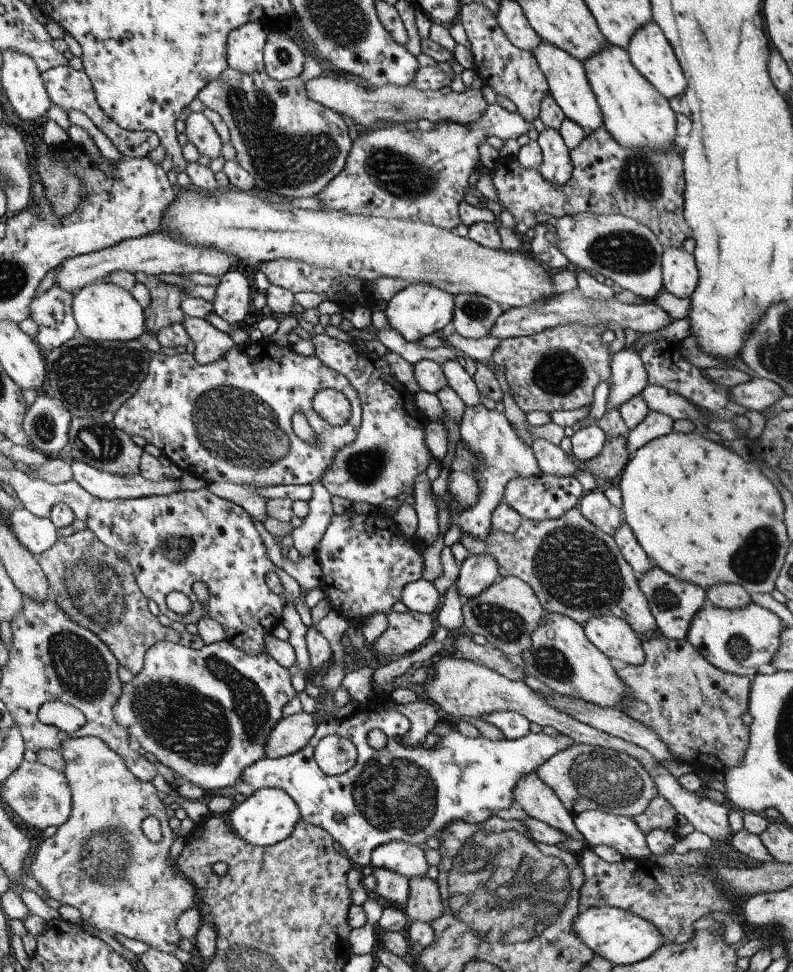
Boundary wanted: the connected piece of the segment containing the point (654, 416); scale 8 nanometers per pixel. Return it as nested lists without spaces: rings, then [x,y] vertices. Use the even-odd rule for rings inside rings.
[[[649,409],[640,424],[629,431],[627,449],[630,454],[634,454],[651,440],[671,433],[673,431],[673,422],[674,420],[671,416]]]

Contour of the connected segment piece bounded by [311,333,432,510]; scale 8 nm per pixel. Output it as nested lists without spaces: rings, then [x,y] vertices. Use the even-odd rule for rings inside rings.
[[[326,333],[312,335],[311,341],[315,346],[314,356],[326,366],[343,374],[356,389],[361,402],[361,425],[356,440],[339,450],[320,481],[331,496],[341,496],[351,500],[352,503],[368,502],[373,510],[380,509],[380,505],[386,498],[397,497],[400,494],[412,494],[415,476],[426,471],[430,464],[430,455],[432,456],[425,441],[424,428],[427,421],[415,409],[412,402],[413,394],[410,394],[407,388],[398,382],[390,365],[376,353],[356,352],[350,343],[332,338]]]

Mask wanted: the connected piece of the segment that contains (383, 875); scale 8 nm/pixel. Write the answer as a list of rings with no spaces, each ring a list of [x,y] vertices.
[[[373,867],[372,873],[377,885],[371,894],[384,905],[392,904],[404,909],[409,895],[409,880],[395,870],[382,867]]]

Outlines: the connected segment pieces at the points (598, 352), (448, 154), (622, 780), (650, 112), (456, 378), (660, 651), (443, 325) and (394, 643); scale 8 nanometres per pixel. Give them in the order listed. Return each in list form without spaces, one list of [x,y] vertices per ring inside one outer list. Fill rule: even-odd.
[[[572,323],[548,327],[536,334],[525,337],[510,337],[501,339],[492,353],[492,360],[498,366],[506,368],[505,377],[509,392],[522,412],[544,410],[551,414],[556,410],[574,410],[590,406],[594,400],[594,390],[600,382],[608,381],[611,376],[610,345],[602,341],[601,334],[606,328]]]
[[[495,103],[488,105],[484,114],[466,125],[454,121],[434,123],[430,131],[407,130],[403,124],[390,124],[384,128],[360,128],[358,138],[353,142],[344,168],[314,197],[320,200],[322,208],[342,211],[351,215],[366,215],[387,219],[422,221],[442,229],[452,230],[461,223],[459,204],[464,194],[470,192],[471,175],[476,173],[477,147],[486,142],[488,136],[508,140],[527,134],[530,123],[518,113],[506,111]]]
[[[574,744],[558,751],[536,770],[537,775],[558,795],[568,812],[575,816],[587,810],[603,810],[607,813],[635,817],[642,814],[650,801],[659,796],[657,786],[644,765],[632,755],[614,749],[587,744]]]
[[[605,42],[597,53],[589,56],[583,62],[586,78],[595,94],[603,114],[603,124],[606,130],[623,147],[652,147],[659,151],[665,151],[676,147],[676,142],[681,141],[677,134],[676,113],[671,109],[669,100],[660,94],[656,87],[636,70],[630,60],[628,51],[618,45]]]
[[[456,359],[441,364],[442,372],[447,376],[450,385],[464,401],[466,407],[476,406],[480,402],[480,392],[474,383],[473,376],[466,373],[464,367]]]
[[[658,634],[642,642],[644,662],[615,670],[631,695],[629,702],[623,702],[623,711],[656,733],[674,760],[688,763],[698,772],[725,773],[732,767],[740,766],[749,743],[749,726],[742,721],[742,715],[749,710],[752,678],[727,673],[711,665],[696,652],[687,638],[676,640]]]
[[[409,284],[403,290],[394,294],[383,306],[388,319],[389,329],[394,328],[406,339],[406,342],[418,342],[428,334],[438,330],[447,330],[447,324],[453,319],[455,295],[429,284]]]
[[[416,611],[387,614],[388,627],[373,642],[374,650],[383,656],[402,656],[416,651],[432,634],[432,616]]]

